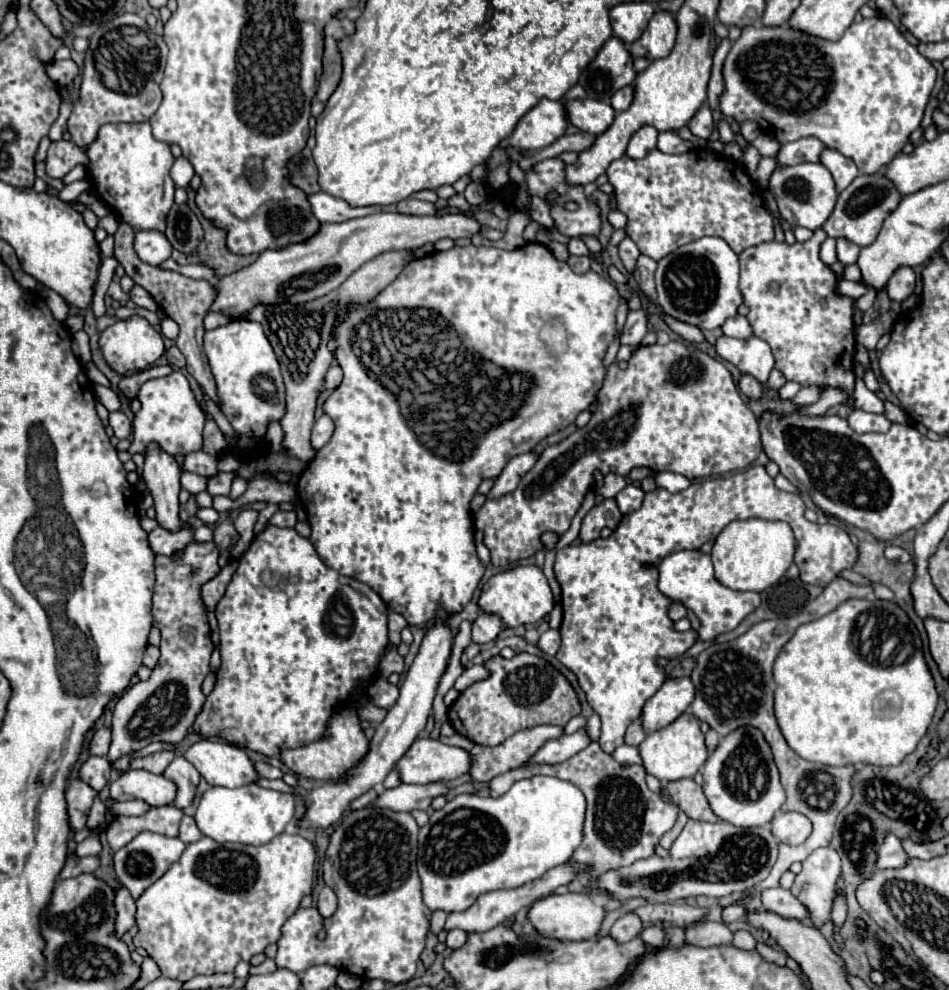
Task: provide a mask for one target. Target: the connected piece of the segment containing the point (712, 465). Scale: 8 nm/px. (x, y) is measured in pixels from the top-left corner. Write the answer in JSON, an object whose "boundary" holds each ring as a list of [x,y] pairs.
{"boundary":[[[668,342],[666,346],[638,346],[632,354],[628,368],[608,366],[604,384],[598,390],[598,406],[590,422],[578,428],[562,442],[548,446],[534,468],[522,478],[518,488],[498,500],[486,500],[478,514],[474,514],[474,524],[484,532],[484,544],[492,554],[494,566],[506,566],[516,560],[534,556],[542,550],[542,534],[554,532],[562,536],[578,512],[584,494],[594,486],[594,470],[602,476],[614,472],[628,476],[632,468],[646,466],[654,472],[676,472],[688,480],[706,478],[712,474],[724,474],[732,470],[742,470],[750,466],[762,452],[758,420],[752,410],[742,402],[738,386],[734,384],[726,366],[712,360],[708,354],[694,346],[680,342]]]}

